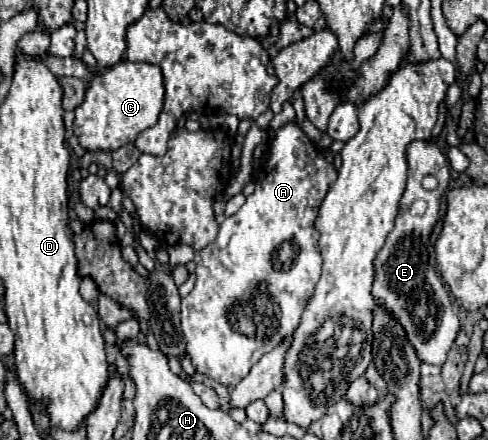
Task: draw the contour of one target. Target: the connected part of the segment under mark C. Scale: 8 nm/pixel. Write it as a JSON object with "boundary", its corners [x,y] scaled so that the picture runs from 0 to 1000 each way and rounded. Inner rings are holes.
{"boundary":[[[248,139],[219,161],[203,161],[174,207],[174,225],[154,243],[150,302],[178,343],[236,343],[273,325],[281,307],[322,280],[334,243],[334,170],[322,148]]]}

